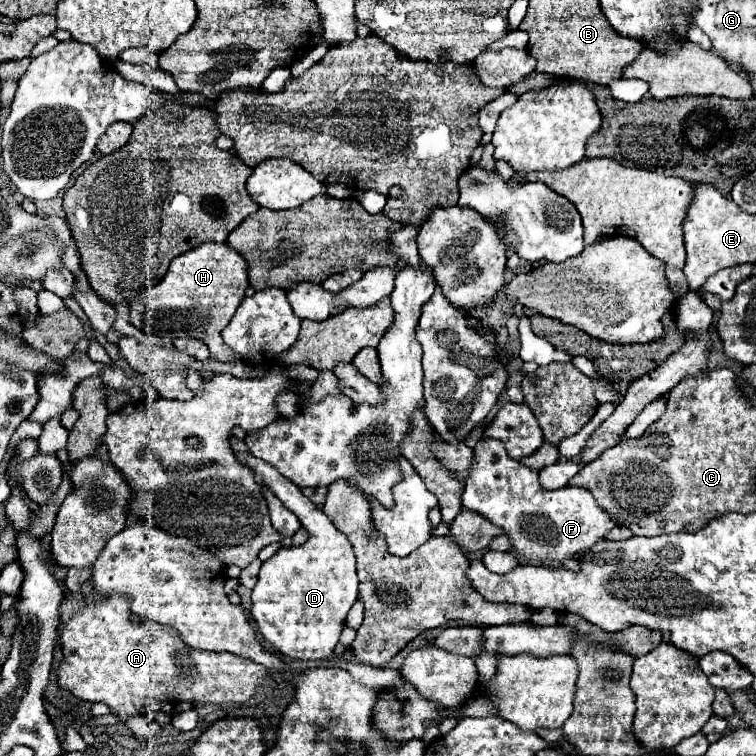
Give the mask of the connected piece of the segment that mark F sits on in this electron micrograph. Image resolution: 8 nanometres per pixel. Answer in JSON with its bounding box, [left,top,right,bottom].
[462,439,616,567]

